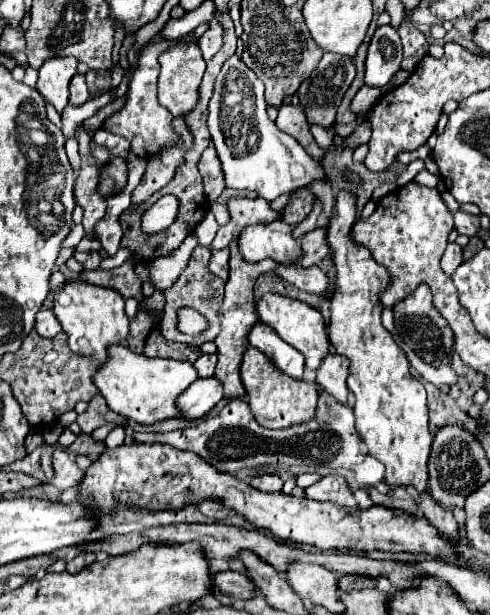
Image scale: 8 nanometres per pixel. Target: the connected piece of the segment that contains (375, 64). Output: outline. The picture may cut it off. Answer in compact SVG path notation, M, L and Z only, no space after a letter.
M391 25L377 27L365 59L365 83L385 87L401 67L401 41Z

